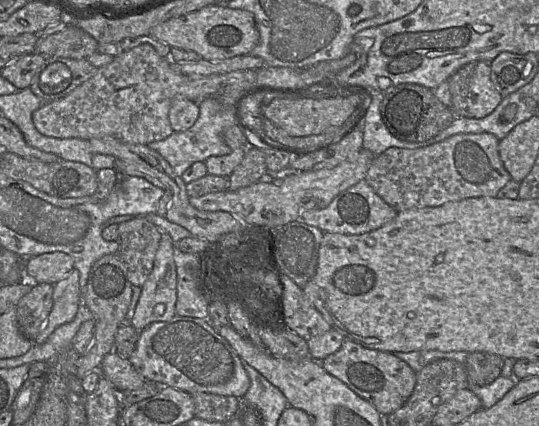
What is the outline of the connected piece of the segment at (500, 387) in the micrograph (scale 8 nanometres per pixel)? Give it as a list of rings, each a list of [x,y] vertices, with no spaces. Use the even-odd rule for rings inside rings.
[[[506,358],[501,376],[485,386],[469,385],[470,389],[480,400],[483,408],[490,408],[500,401],[516,384],[514,365],[518,359]]]

